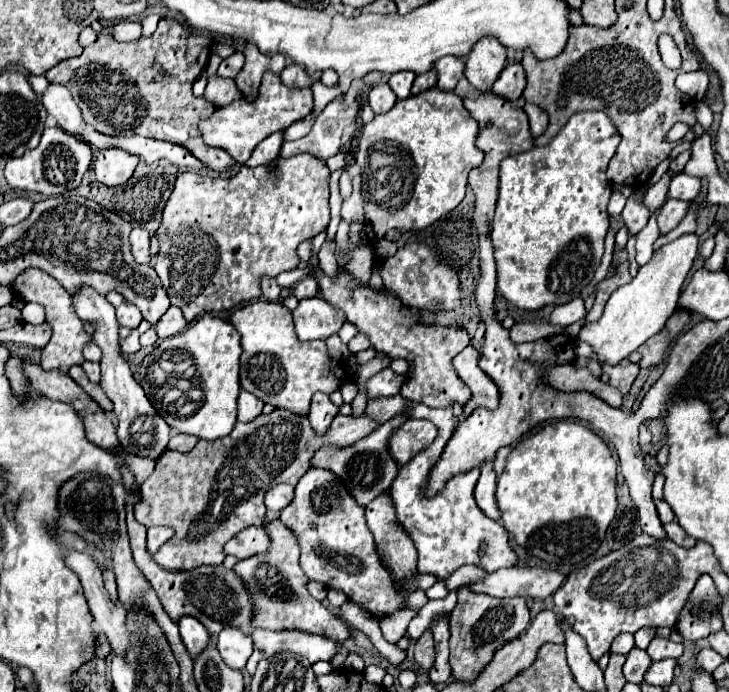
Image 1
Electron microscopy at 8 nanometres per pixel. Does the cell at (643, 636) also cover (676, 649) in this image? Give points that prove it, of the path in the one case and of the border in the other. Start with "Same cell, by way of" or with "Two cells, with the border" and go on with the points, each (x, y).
Two cells, with the border (646, 650), (646, 648), (648, 648), (648, 646), (650, 645), (650, 642), (657, 635)

